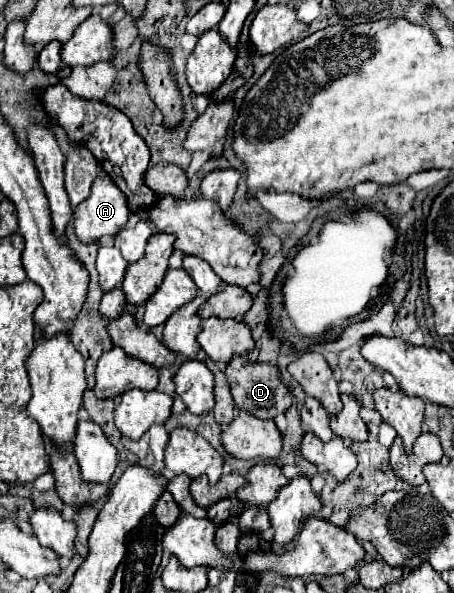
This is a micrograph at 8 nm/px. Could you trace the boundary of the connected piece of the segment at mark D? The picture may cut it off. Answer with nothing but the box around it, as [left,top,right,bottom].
[226,355,292,419]

